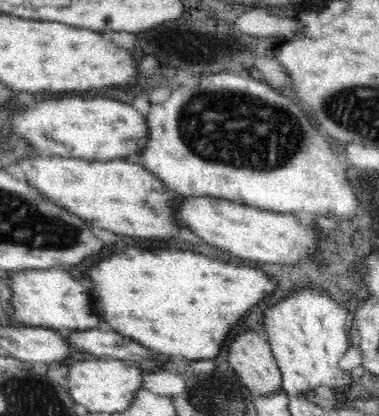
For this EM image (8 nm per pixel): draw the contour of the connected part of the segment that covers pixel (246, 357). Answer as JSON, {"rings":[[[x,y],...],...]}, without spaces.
{"rings":[[[240,328],[230,337],[227,361],[254,396],[268,396],[281,389],[281,370],[266,336]]]}

